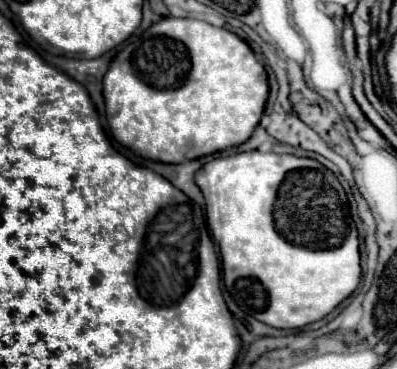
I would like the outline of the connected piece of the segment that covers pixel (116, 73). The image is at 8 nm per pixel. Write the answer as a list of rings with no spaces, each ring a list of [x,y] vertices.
[[[161,18],[159,22],[155,22],[151,28],[147,28],[139,38],[131,40],[111,62],[105,78],[103,78],[103,96],[105,96],[105,106],[107,106],[107,122],[111,128],[111,134],[117,142],[121,142],[123,146],[131,148],[133,152],[137,152],[141,158],[149,158],[149,160],[159,160],[165,164],[181,164],[187,160],[195,160],[201,156],[209,156],[215,152],[221,152],[225,148],[231,146],[239,146],[245,140],[251,138],[255,126],[261,120],[261,114],[265,110],[265,102],[269,96],[269,84],[267,84],[267,72],[263,68],[263,64],[257,60],[255,52],[249,48],[249,44],[245,40],[241,40],[237,34],[225,30],[225,28],[217,28],[211,26],[207,22],[201,20],[193,20],[193,18]]]

